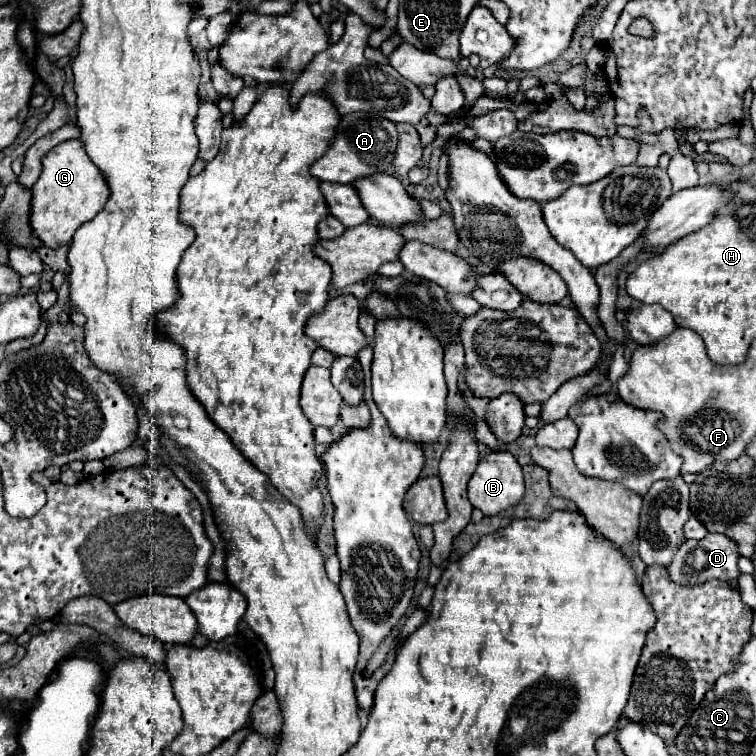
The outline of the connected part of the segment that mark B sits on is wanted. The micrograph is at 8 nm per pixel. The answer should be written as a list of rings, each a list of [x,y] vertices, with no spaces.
[[[490,451],[480,459],[478,469],[474,471],[472,479],[468,481],[468,499],[470,503],[480,509],[484,515],[498,515],[524,497],[524,477],[522,467],[518,465],[516,457],[510,451]]]

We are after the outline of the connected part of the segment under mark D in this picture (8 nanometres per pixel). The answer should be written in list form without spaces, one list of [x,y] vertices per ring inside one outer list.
[[[708,533],[700,541],[684,541],[680,545],[680,551],[676,553],[672,565],[668,565],[668,573],[672,573],[672,581],[680,581],[682,585],[694,585],[694,583],[704,583],[710,579],[720,579],[720,581],[732,581],[738,579],[740,569],[738,569],[738,545],[730,537],[724,537],[722,533]]]

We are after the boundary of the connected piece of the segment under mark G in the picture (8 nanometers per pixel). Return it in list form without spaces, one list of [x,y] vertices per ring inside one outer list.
[[[70,139],[54,147],[42,159],[42,173],[32,187],[32,229],[46,247],[70,245],[76,229],[90,221],[108,201],[110,191],[104,173],[92,163],[80,139]]]

